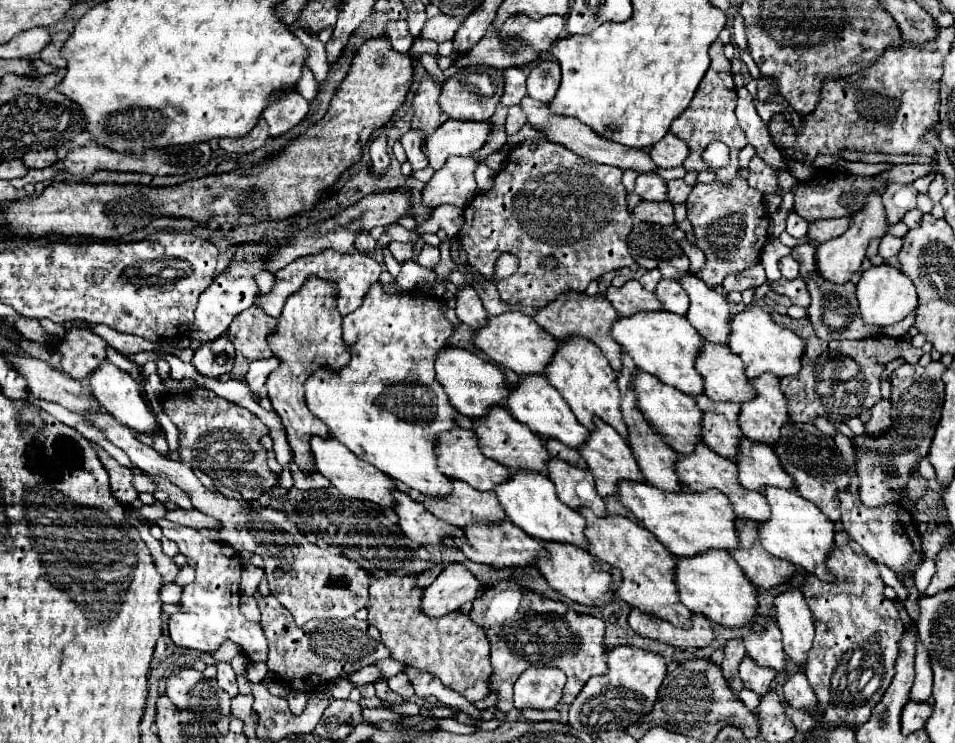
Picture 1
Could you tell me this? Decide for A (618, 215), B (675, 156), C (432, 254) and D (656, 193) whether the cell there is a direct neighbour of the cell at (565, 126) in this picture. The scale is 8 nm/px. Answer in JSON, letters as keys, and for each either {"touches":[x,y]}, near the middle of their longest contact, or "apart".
{"A":{"touches":[580,155]},"B":{"touches":[652,160]},"C":"apart","D":{"touches":[646,172]}}

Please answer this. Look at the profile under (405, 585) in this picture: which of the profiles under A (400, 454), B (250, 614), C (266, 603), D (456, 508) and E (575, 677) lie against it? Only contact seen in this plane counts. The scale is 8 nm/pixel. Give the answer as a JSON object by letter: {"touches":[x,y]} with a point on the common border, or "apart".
{"A":"apart","B":"apart","C":{"touches":[379,637]},"D":"apart","E":{"touches":[489,648]}}

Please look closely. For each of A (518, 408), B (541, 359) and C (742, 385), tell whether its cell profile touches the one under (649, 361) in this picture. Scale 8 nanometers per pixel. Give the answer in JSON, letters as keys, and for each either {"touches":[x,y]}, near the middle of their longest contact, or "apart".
{"A":"apart","B":"apart","C":{"touches":[695,366]}}

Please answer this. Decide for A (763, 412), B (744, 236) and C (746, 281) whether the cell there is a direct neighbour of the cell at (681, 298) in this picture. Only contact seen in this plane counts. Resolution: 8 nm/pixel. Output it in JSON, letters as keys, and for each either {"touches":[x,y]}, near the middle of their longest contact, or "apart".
{"A":"apart","B":"apart","C":"apart"}

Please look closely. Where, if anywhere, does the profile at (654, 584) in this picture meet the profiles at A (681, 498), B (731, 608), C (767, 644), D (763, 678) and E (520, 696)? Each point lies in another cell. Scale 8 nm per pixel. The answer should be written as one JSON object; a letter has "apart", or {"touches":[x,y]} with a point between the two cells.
{"A":{"touches":[654,536]},"B":{"touches":[676,588]},"C":"apart","D":"apart","E":"apart"}

